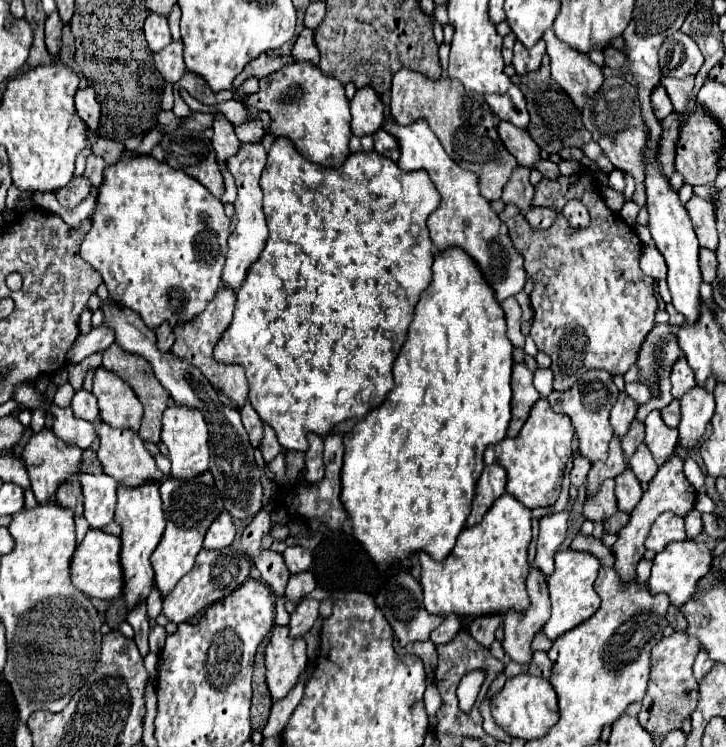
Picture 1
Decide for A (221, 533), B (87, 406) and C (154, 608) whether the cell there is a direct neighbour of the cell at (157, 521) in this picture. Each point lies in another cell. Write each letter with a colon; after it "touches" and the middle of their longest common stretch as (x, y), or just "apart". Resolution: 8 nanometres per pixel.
A: apart
B: apart
C: touches (149, 590)

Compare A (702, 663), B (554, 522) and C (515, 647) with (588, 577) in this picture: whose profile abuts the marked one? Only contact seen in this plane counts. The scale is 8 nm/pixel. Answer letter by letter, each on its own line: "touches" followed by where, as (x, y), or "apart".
A: apart
B: touches (554, 564)
C: touches (550, 603)

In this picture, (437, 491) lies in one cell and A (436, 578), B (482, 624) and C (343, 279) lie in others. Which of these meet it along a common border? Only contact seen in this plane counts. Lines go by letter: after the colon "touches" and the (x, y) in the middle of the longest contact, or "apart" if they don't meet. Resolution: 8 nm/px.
A: touches (447, 554)
B: apart
C: touches (404, 339)

